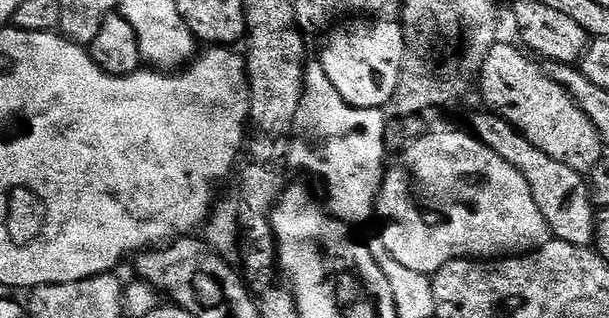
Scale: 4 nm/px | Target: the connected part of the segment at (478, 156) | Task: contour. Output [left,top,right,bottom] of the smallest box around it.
[376,131,553,275]

